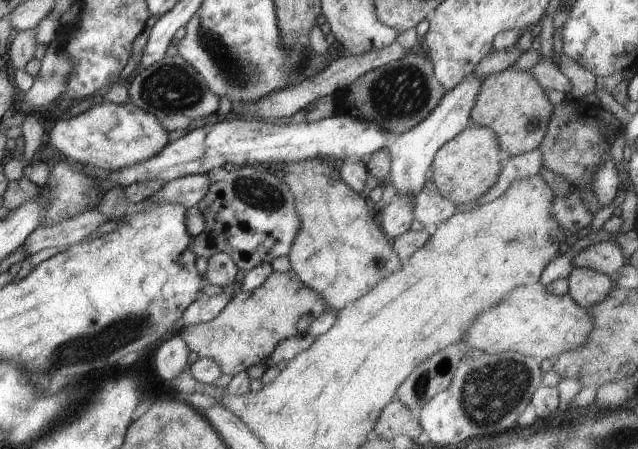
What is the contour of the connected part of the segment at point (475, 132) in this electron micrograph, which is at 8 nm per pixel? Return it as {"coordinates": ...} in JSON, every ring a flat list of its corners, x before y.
{"coordinates":[[470,125,436,152,431,178,445,198,456,205,465,206,471,201,481,199,494,187,505,161,496,132,491,127]]}

